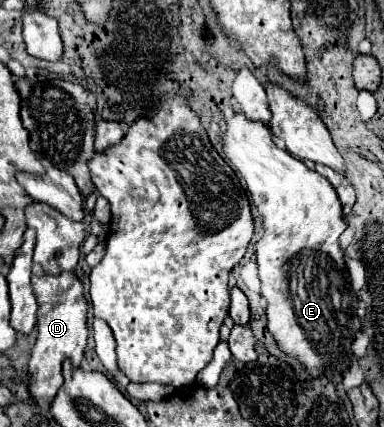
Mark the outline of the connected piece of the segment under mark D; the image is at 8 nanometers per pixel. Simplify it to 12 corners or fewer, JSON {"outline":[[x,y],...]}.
{"outline":[[75,273],[33,277],[29,393],[51,405],[61,365],[79,367],[87,301]]}

